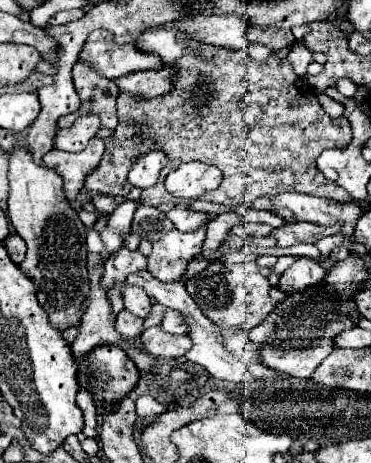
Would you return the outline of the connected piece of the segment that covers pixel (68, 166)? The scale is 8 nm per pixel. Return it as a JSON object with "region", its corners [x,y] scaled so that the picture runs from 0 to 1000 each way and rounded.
{"region":[[[248,296],[237,317],[216,330],[178,330],[156,322],[129,326],[119,335],[119,352],[146,369],[156,369],[156,378],[167,378],[178,430],[199,438],[210,413],[226,404],[226,387],[270,356],[275,335],[280,335],[280,305],[270,296]]]}

